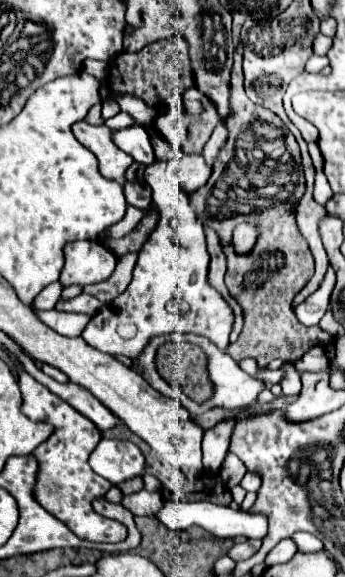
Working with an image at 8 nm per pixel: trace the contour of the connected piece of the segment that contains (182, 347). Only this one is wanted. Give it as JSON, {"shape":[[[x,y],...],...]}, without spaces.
{"shape":[[[189,342],[162,345],[156,355],[156,367],[167,381],[177,381],[186,396],[196,402],[211,398],[214,389],[207,372],[204,351]]]}

